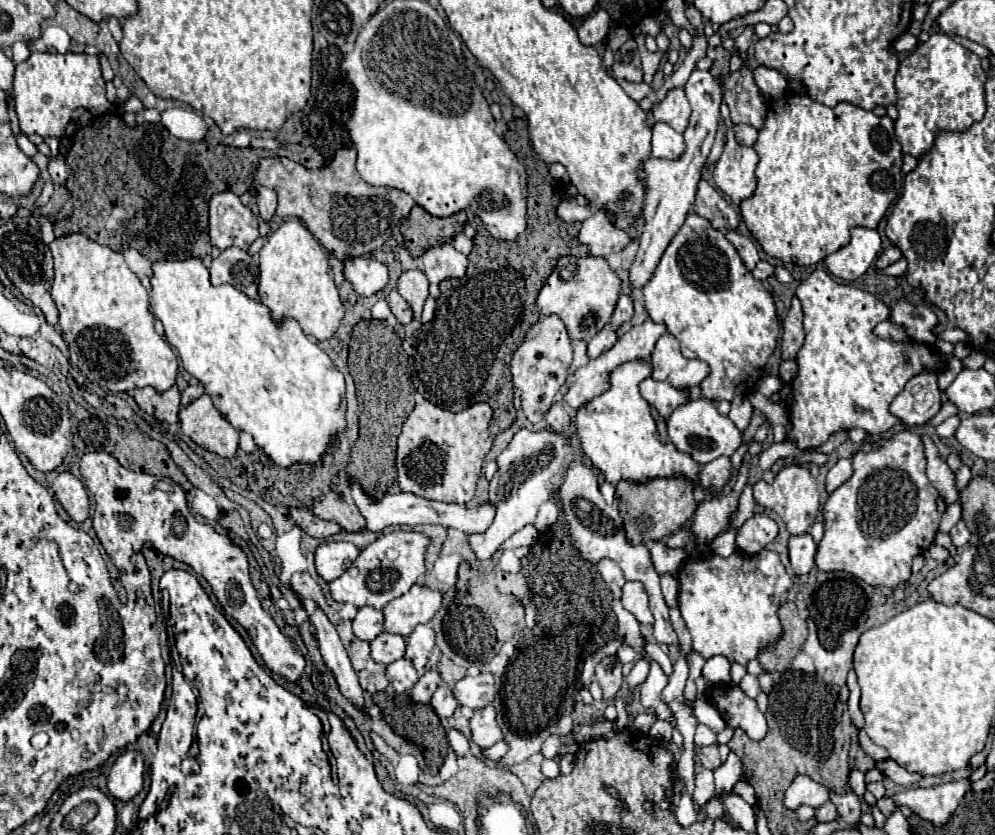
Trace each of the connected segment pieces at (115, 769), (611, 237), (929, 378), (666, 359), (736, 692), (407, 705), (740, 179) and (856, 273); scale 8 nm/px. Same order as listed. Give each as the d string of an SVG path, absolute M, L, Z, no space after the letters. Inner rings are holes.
M126 750L110 768L108 790L116 800L128 802L142 790L142 786L144 786L142 754L136 750Z
M594 210L594 214L582 222L578 242L588 248L590 256L608 258L612 252L620 252L630 238L622 230L616 230L602 210Z
M920 372L910 378L904 390L892 400L890 412L904 426L920 426L934 418L940 410L940 390L934 372Z
M668 332L658 338L650 364L654 380L666 382L680 390L698 386L708 374L708 364L702 360L684 358L680 352L680 342L676 342L676 338Z
M738 686L728 690L708 690L708 700L722 712L722 718L730 728L742 728L752 740L766 736L766 718L758 710L756 700L748 698Z
M376 694L376 704L382 710L384 720L388 722L388 726L402 738L406 738L408 742L416 744L420 748L420 752L424 754L426 766L436 774L444 762L444 756L448 752L448 740L446 740L446 730L440 726L440 720L436 716L436 712L430 706L420 706L410 702L408 696L404 694Z
M724 99L720 113L727 127L727 142L720 160L714 166L714 182L734 204L740 204L756 190L754 170L758 164L758 154L754 148L740 146L734 140L734 126Z
M852 228L850 234L852 234L850 244L842 246L824 260L830 274L848 282L860 278L874 264L882 248L882 240L876 230Z

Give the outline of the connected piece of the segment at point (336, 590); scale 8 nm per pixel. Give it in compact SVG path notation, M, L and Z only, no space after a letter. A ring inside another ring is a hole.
M388 532L378 538L374 544L364 548L356 562L336 580L328 584L330 594L336 602L348 602L356 608L372 606L382 610L390 600L408 592L416 582L424 576L424 550L428 546L428 538L420 532Z

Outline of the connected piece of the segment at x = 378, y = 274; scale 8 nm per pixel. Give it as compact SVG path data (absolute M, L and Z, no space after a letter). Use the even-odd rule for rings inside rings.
M350 256L342 262L344 278L352 284L352 288L360 296L372 296L380 292L388 282L388 268L386 264L364 258L364 256Z

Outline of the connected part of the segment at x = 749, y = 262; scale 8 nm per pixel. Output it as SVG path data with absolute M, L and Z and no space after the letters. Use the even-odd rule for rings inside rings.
M726 230L726 238L736 246L736 250L738 250L738 254L740 254L740 258L744 260L746 268L752 270L752 266L756 266L756 262L760 260L754 242L752 242L750 238L742 236L738 230Z

